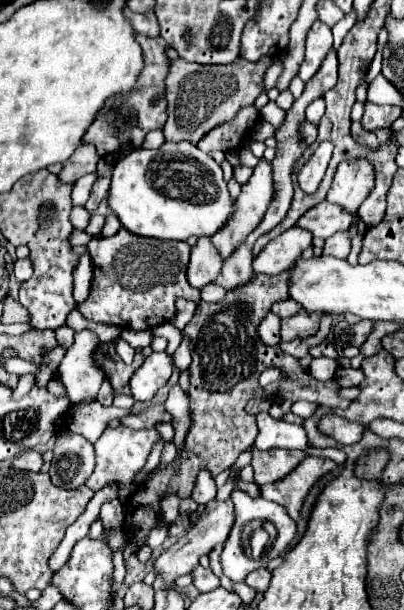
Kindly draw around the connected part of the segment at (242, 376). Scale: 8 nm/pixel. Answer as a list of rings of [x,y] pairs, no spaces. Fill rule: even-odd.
[[[282,272],[278,276],[256,274],[256,278],[252,282],[248,282],[246,286],[228,292],[224,302],[210,304],[210,306],[206,306],[206,302],[200,302],[198,312],[194,314],[190,324],[186,324],[184,332],[192,338],[192,342],[190,342],[192,364],[190,364],[190,390],[188,390],[192,424],[186,434],[186,450],[184,450],[182,458],[170,466],[170,468],[178,468],[178,480],[180,480],[178,490],[182,492],[182,498],[184,498],[184,494],[190,496],[190,490],[194,488],[194,482],[196,482],[196,476],[200,470],[210,470],[212,478],[216,478],[222,470],[230,468],[230,464],[234,462],[234,456],[238,456],[240,452],[248,450],[254,444],[258,432],[256,432],[256,426],[252,426],[252,424],[256,420],[254,420],[254,416],[246,416],[244,406],[250,398],[262,396],[262,388],[258,386],[258,376],[266,368],[278,368],[282,374],[292,374],[290,362],[294,362],[294,360],[290,360],[290,356],[284,354],[280,350],[280,346],[262,344],[262,340],[256,334],[256,328],[258,328],[260,320],[268,314],[270,306],[274,302],[286,300],[286,298],[288,298],[286,272]]]

